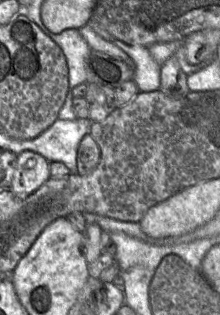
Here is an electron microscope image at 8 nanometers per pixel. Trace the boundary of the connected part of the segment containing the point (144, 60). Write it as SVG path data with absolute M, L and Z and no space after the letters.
M90 20L88 23L100 37L118 46L134 61L134 80L139 92L152 92L160 88L162 66L153 59L148 47L131 46L122 41L116 41L102 30L98 22Z

